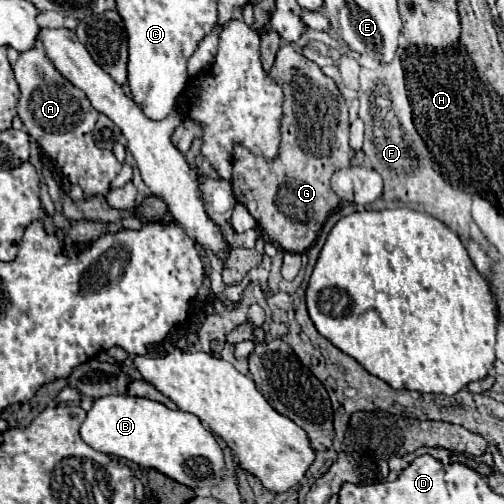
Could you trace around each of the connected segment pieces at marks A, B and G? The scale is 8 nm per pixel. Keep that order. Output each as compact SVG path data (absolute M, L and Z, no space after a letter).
M36 44L28 52L22 52L14 64L14 76L20 86L18 116L26 126L28 134L38 142L44 154L58 166L62 176L70 184L78 184L86 198L106 196L110 182L122 170L112 150L102 150L94 144L92 130L98 120L98 112L92 108L90 100L82 90L70 84L48 60L44 48Z
M102 396L94 400L92 410L88 412L82 428L80 428L82 440L92 446L98 452L120 456L126 460L132 460L144 468L154 468L162 472L164 476L196 490L196 488L212 488L222 482L224 478L224 452L216 442L216 436L204 428L202 420L196 414L188 414L182 410L170 410L160 402L146 400L146 398L134 398L134 396Z
M290 44L278 50L270 76L284 92L280 152L276 160L264 160L236 144L232 188L236 200L248 208L276 246L300 254L312 246L328 214L340 204L340 198L330 190L330 176L334 170L350 166L354 156L348 144L348 108L334 80Z

